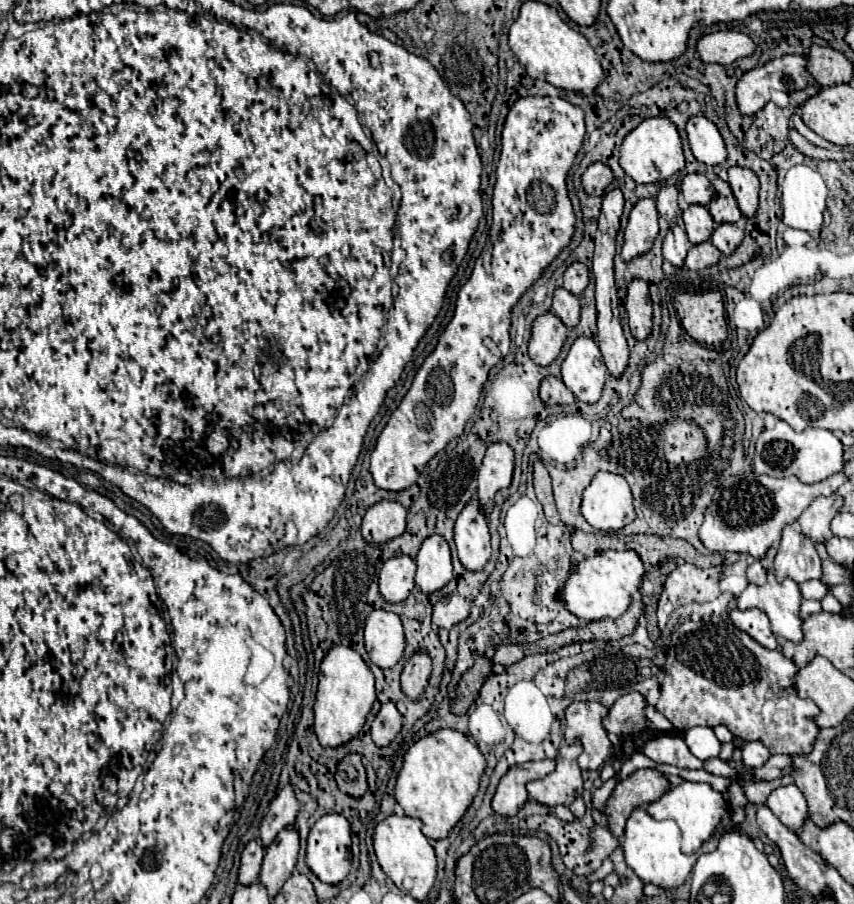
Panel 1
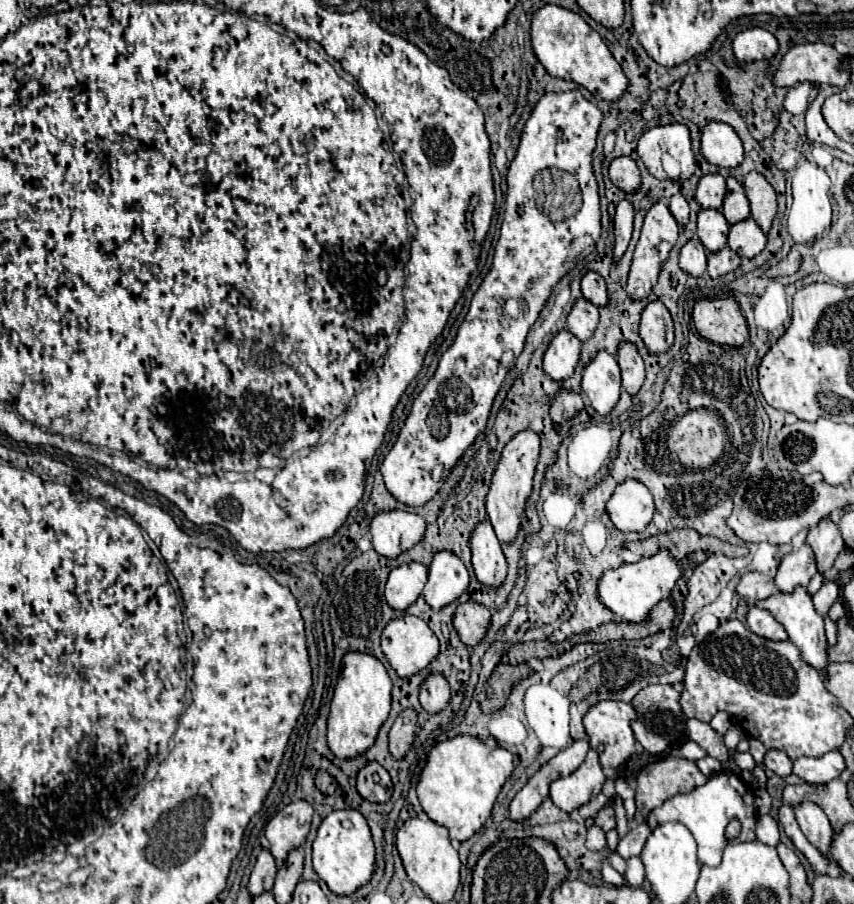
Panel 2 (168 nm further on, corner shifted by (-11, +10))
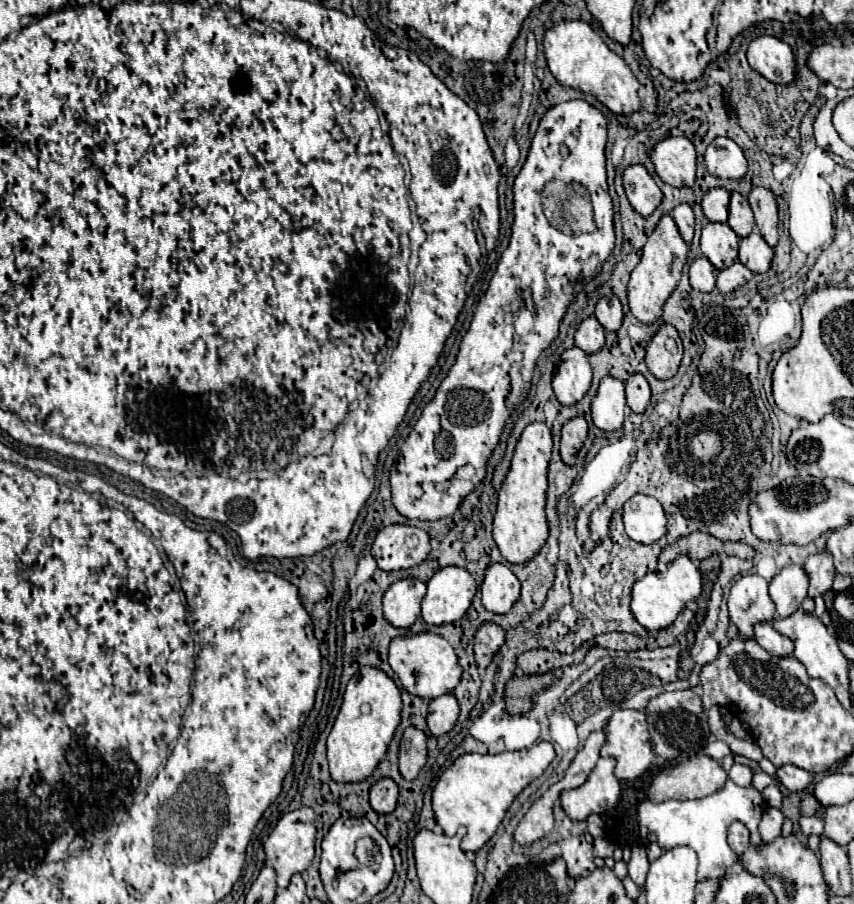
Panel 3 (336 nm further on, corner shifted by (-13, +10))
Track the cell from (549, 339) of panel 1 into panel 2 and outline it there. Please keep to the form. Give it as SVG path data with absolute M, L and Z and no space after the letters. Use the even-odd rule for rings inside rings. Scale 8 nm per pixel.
M561 330L545 352L543 370L551 380L563 382L571 378L571 374L575 372L579 358L581 358L581 342L573 338L573 334L569 334L567 330Z

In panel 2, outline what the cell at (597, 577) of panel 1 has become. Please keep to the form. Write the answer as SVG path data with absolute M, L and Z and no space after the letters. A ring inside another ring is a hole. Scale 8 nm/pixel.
M661 550L655 556L643 558L637 564L623 564L617 570L607 570L599 582L599 598L619 620L645 622L649 620L651 608L661 600L669 598L679 578L681 570L677 560L667 550Z

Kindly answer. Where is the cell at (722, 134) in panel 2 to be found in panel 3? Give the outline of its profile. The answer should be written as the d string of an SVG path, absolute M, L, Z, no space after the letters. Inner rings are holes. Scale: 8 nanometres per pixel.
M717 136L705 150L705 166L713 176L739 180L747 172L747 160L735 140Z

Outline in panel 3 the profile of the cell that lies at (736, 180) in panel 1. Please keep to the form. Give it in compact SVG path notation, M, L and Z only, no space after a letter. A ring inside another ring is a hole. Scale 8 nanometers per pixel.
M755 186L751 190L751 194L747 196L753 214L755 214L755 222L757 228L761 232L761 236L765 238L765 242L769 246L777 244L777 200L775 194L771 194L771 190Z

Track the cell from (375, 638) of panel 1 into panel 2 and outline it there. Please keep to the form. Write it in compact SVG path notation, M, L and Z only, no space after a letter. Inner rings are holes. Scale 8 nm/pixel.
M403 616L403 618L395 618L393 622L389 622L389 626L385 626L381 634L381 648L383 648L387 662L397 672L397 676L407 678L407 676L419 674L423 668L427 668L437 658L439 640L425 620L417 616Z

